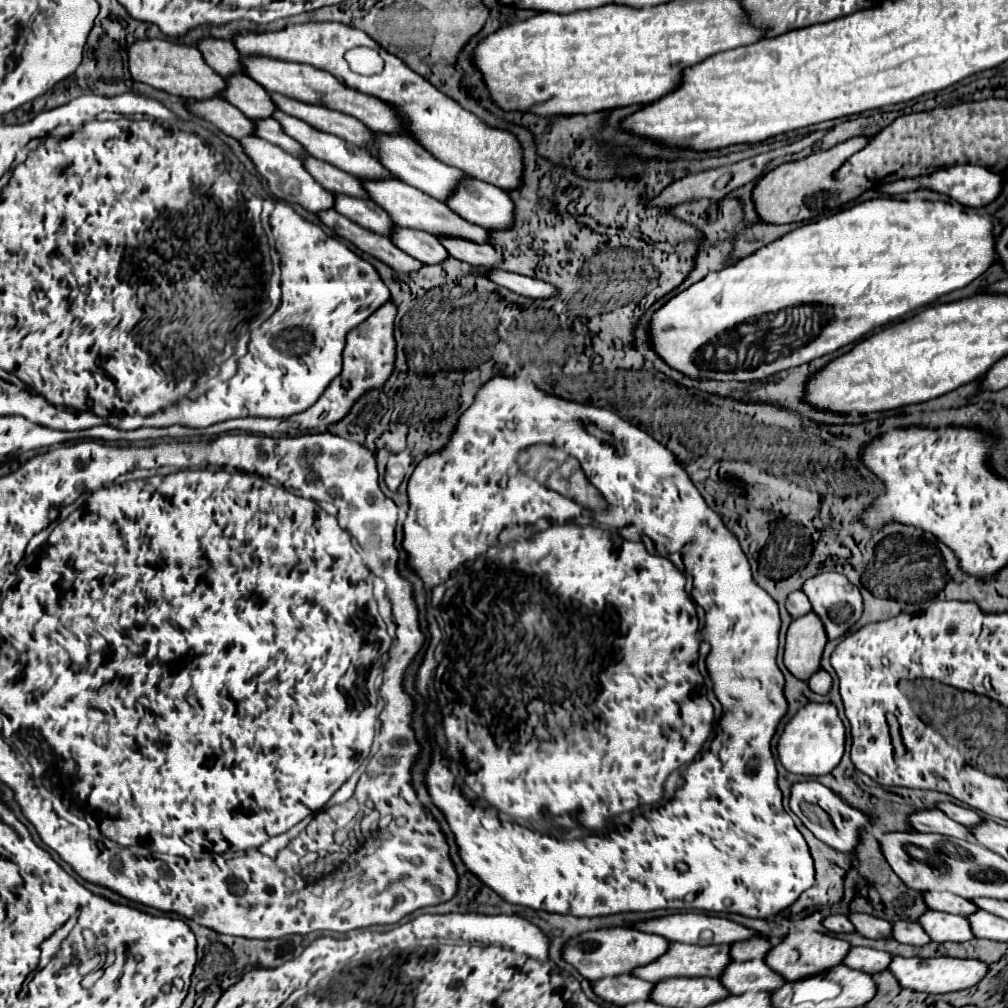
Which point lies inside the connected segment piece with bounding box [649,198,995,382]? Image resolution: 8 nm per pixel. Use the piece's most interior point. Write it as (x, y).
(826, 284)

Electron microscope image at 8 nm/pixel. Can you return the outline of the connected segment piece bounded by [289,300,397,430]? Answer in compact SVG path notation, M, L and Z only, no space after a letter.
M389 300L389 302L385 302L383 306L379 306L379 308L377 308L377 310L375 310L375 312L373 312L373 314L371 314L367 320L363 320L359 326L355 326L353 330L349 330L349 334L347 334L347 344L345 344L345 350L343 350L343 370L341 370L341 374L339 374L339 376L337 376L337 378L335 378L335 380L333 380L333 382L331 382L331 384L325 388L325 394L321 394L321 396L319 396L319 400L317 400L317 402L315 402L315 404L313 404L309 410L305 410L305 412L301 412L301 414L295 414L295 416L293 416L293 418L289 418L289 420L297 422L297 424L299 424L303 430L309 430L309 428L315 428L315 426L327 426L327 424L339 422L339 420L341 420L341 418L343 418L343 416L345 416L345 414L351 410L353 402L355 402L355 400L357 400L357 398L359 398L363 392L367 392L367 390L371 390L371 388L377 388L377 386L383 386L383 384L387 382L387 378L391 376L393 368L395 368L395 364L393 364L393 362L395 362L395 338L393 338L393 320L395 320L395 314L397 314L397 306L395 306L395 304Z

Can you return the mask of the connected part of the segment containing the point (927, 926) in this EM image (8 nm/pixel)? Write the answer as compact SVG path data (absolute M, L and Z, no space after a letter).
M925 910L917 922L925 930L925 934L933 942L967 942L973 938L969 930L969 922L965 922L963 916L955 914L945 914L945 912L935 912L935 910Z

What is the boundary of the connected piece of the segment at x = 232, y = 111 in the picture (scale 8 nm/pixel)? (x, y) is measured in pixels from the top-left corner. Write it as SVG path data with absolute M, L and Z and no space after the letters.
M209 98L209 100L191 100L187 102L187 110L195 116L215 124L223 134L231 138L245 138L253 134L253 120L249 120L241 110L225 102L223 98Z

